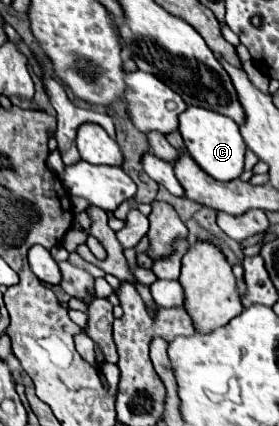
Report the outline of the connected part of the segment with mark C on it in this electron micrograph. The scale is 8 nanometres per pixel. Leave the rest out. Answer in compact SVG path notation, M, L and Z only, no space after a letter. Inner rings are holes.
M187 105L187 109L179 115L179 131L183 135L189 155L197 161L197 165L205 173L209 173L211 177L219 181L231 181L241 175L247 145L241 139L239 125L233 119L201 109L201 107L195 107L195 105Z

